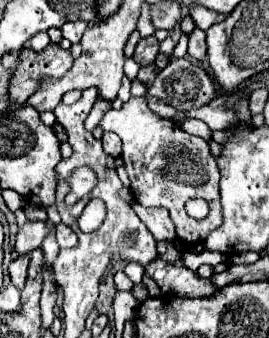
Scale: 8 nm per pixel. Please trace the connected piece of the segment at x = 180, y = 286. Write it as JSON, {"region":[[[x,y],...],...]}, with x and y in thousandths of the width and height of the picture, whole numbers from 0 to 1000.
{"region":[[[584,716],[584,763],[539,787],[539,805],[576,828],[606,870],[755,882],[814,858],[784,840],[784,828],[762,828],[732,805],[688,793],[673,763],[680,746],[658,740],[643,716]]]}

